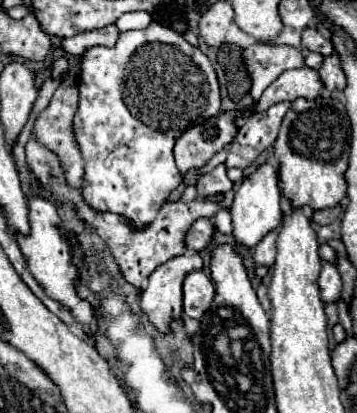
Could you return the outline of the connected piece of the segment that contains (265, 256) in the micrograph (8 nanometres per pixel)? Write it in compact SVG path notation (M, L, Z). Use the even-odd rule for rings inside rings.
M280 229L270 231L268 235L262 237L262 241L254 247L254 261L258 265L274 265L276 259L276 239L278 239Z

